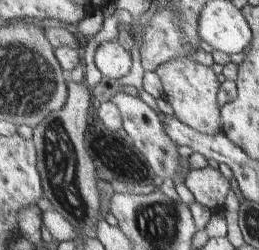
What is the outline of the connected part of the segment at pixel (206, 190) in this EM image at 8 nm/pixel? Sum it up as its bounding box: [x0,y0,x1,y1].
[186,166,232,212]

